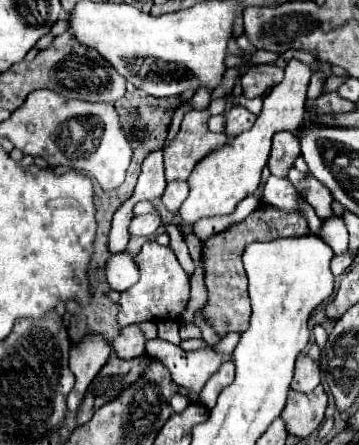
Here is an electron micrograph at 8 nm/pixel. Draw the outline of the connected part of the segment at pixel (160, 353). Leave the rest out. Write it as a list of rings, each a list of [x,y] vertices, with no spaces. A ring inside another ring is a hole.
[[[161,338],[147,340],[145,352],[149,356],[155,356],[169,368],[173,382],[177,382],[179,386],[189,390],[191,402],[197,402],[197,394],[199,394],[201,386],[221,366],[221,362],[231,360],[231,356],[233,356],[233,354],[219,354],[207,346],[195,350],[195,352],[183,352],[179,346],[171,344],[167,340],[161,340]]]

